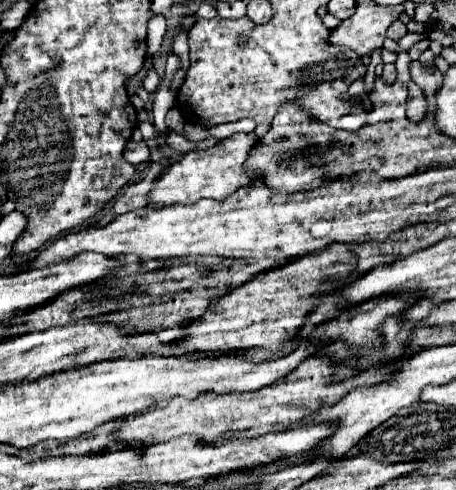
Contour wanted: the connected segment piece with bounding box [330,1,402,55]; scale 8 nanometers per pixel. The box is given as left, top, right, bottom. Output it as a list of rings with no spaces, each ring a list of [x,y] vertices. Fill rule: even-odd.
[[[358,1],[354,15],[330,33],[332,45],[344,45],[360,55],[382,49],[386,29],[402,15],[400,7],[382,7],[374,1]]]

